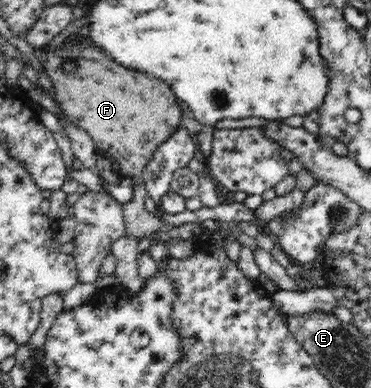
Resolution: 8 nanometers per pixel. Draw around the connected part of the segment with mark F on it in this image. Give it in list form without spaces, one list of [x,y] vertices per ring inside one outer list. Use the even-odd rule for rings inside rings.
[[[68,43],[66,47],[52,49],[44,67],[51,81],[53,95],[42,86],[32,87],[27,93],[32,104],[37,106],[39,99],[48,94],[68,121],[88,132],[101,155],[118,163],[123,180],[132,185],[132,199],[123,204],[125,233],[145,237],[152,231],[160,232],[164,222],[146,210],[146,198],[149,193],[143,182],[143,173],[158,146],[176,133],[184,115],[180,107],[172,105],[174,95],[170,87],[160,79],[148,79],[144,73],[120,67],[110,57],[90,45],[78,49],[70,47]],[[64,55],[74,57],[74,61],[78,63],[76,75],[62,73]]]

